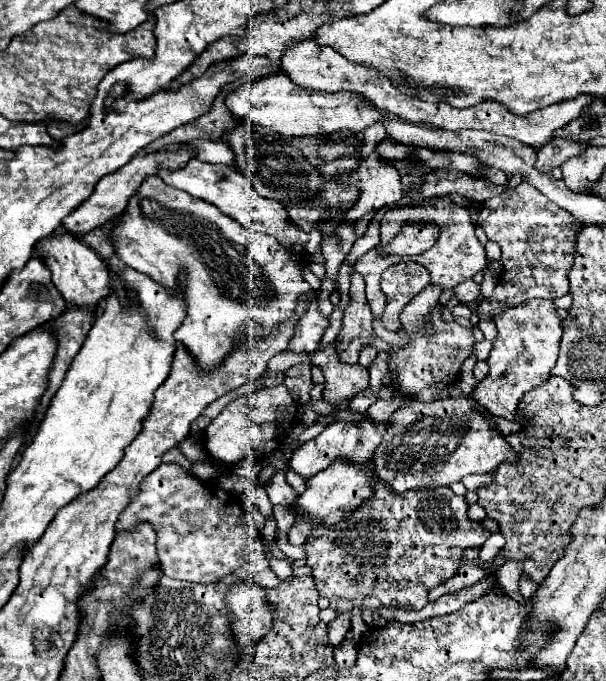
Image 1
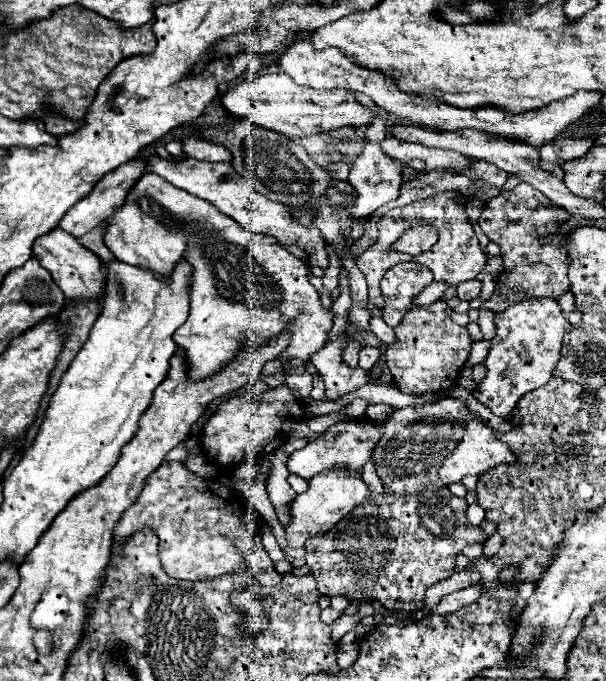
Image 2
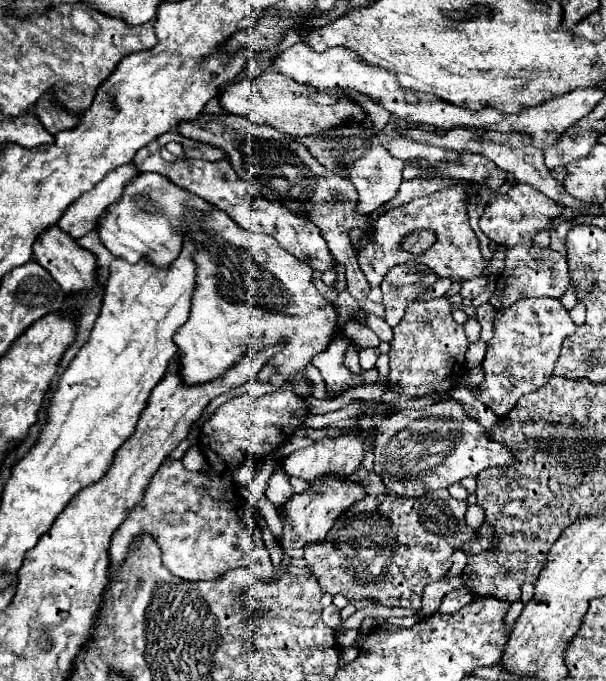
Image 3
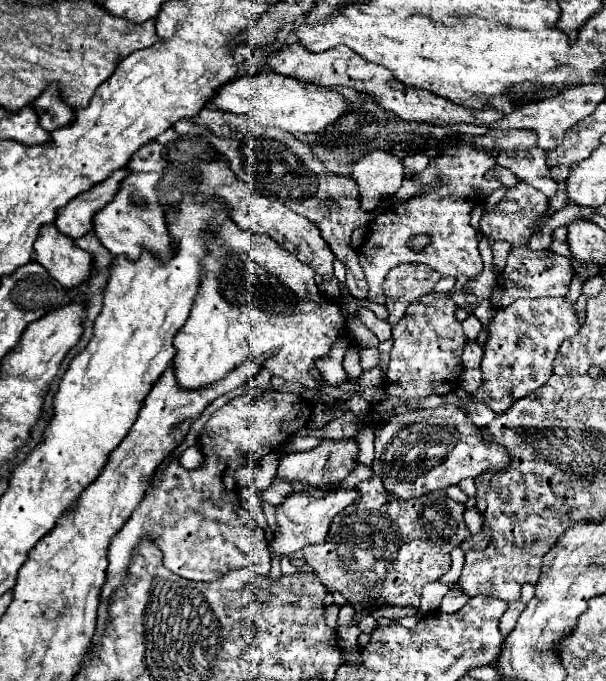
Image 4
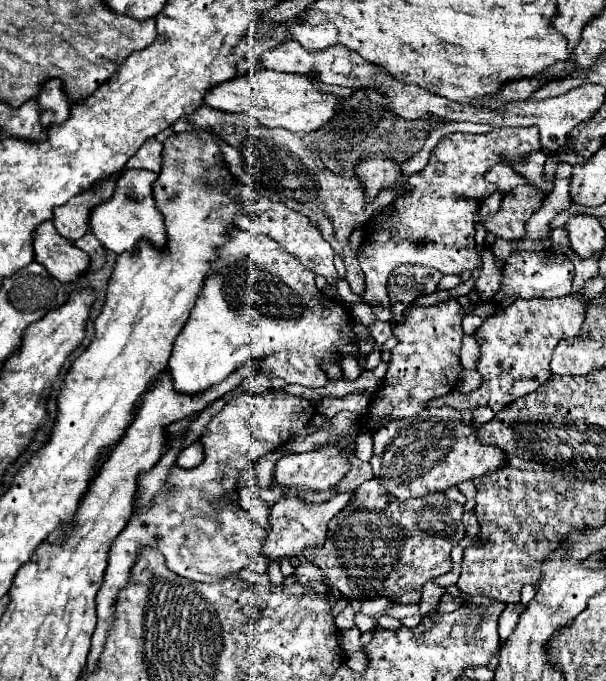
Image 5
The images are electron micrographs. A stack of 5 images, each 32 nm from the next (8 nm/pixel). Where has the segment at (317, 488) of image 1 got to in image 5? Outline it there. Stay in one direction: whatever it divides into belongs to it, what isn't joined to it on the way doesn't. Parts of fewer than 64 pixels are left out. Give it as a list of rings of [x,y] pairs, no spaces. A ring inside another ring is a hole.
[[[350,492],[338,494],[324,504],[308,504],[300,496],[284,496],[270,508],[270,528],[262,538],[262,554],[268,560],[292,558],[304,552],[304,548],[320,548],[326,538],[326,524],[348,504],[352,498]]]

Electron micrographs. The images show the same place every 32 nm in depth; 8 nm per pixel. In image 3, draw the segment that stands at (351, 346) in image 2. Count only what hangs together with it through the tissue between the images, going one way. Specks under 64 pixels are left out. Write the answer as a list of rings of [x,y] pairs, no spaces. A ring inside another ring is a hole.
[[[350,344],[348,350],[346,350],[346,356],[344,356],[344,366],[350,370],[350,372],[362,372],[360,364],[358,364],[358,346],[356,344]]]

